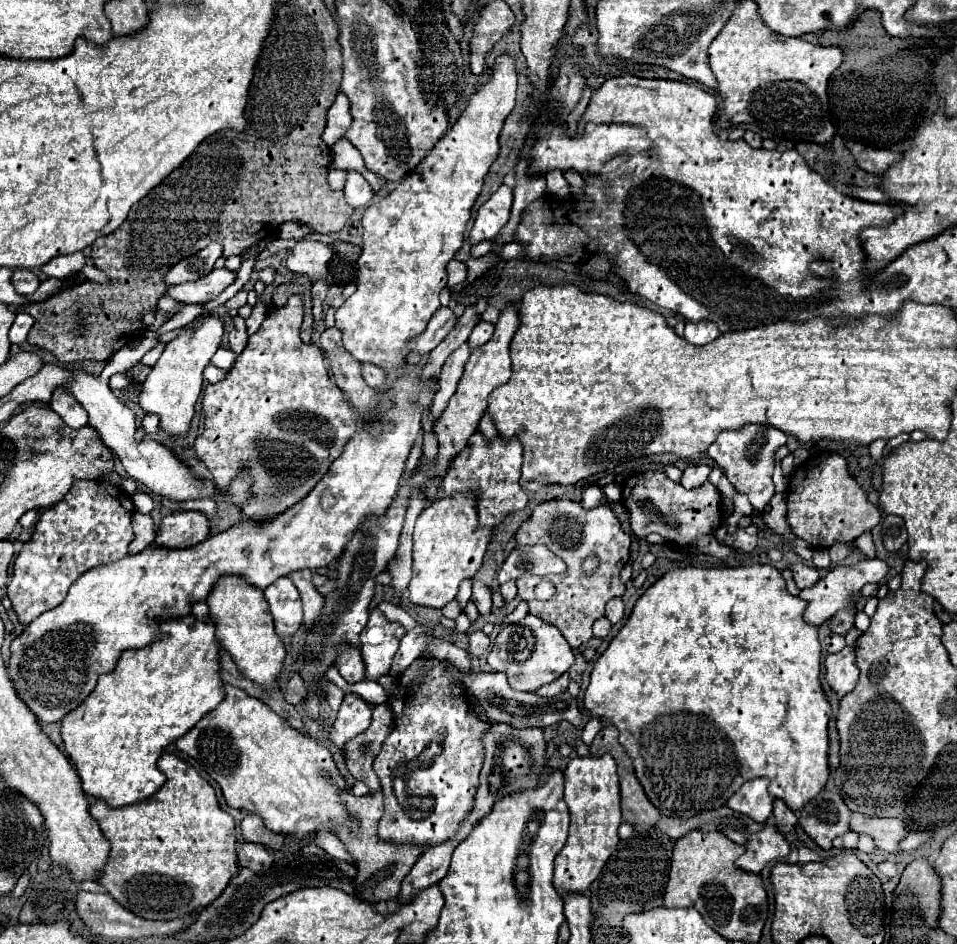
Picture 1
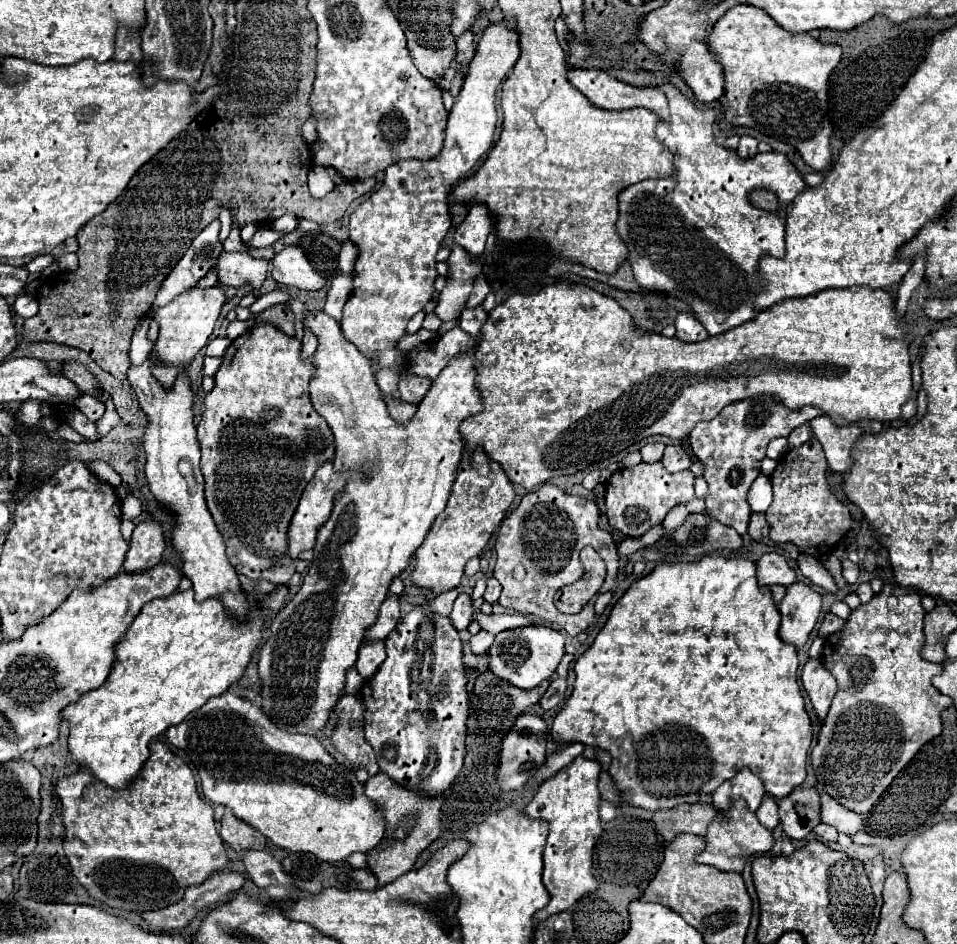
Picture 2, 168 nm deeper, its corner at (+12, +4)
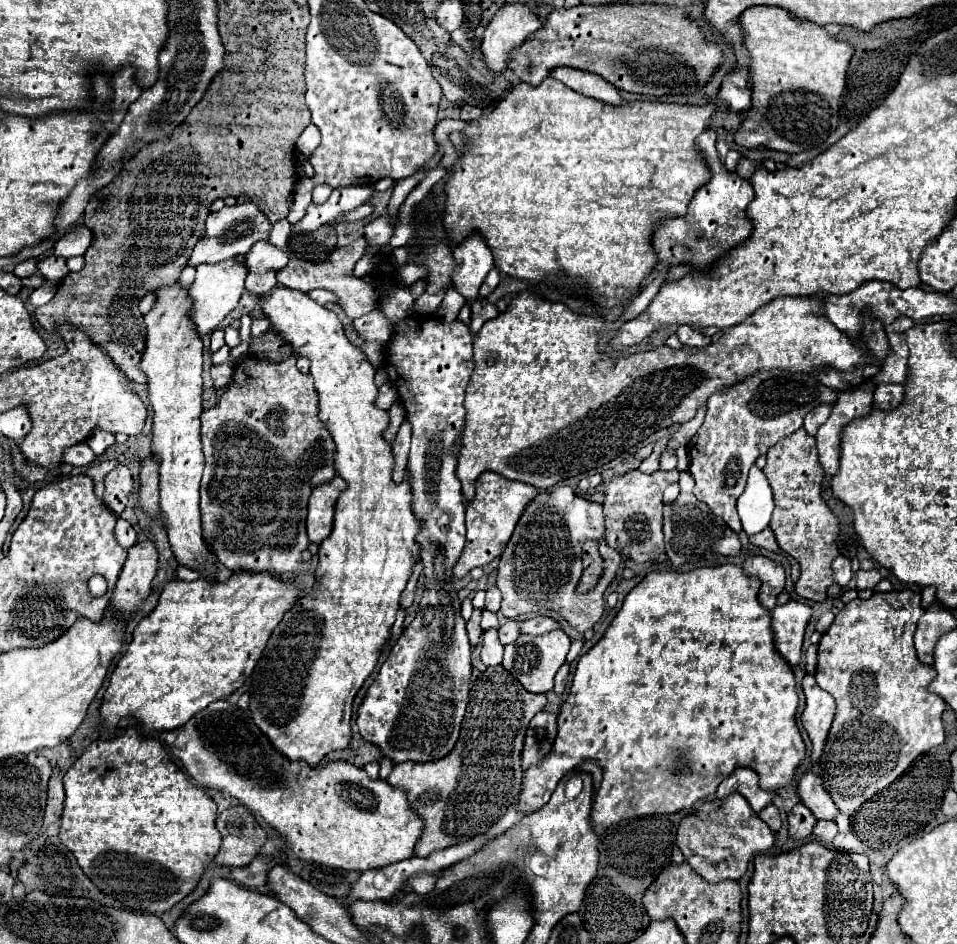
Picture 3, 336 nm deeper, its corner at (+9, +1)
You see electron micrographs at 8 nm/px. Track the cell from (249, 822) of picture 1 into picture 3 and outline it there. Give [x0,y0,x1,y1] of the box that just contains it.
[214,805,266,867]

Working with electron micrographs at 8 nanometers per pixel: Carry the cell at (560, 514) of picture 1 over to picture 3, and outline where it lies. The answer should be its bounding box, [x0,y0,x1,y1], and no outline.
[496,485,622,633]

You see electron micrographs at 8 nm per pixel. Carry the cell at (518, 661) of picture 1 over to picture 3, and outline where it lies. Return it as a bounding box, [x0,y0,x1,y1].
[504,629,570,693]

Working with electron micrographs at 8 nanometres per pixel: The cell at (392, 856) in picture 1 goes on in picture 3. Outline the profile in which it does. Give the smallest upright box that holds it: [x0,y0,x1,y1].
[388,667,546,857]

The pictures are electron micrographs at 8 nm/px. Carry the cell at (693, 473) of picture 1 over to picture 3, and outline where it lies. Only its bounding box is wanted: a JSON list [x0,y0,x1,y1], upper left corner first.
[660,449,676,471]

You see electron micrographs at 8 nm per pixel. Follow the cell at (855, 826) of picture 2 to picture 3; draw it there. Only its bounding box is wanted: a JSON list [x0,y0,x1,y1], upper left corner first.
[796,771,836,821]

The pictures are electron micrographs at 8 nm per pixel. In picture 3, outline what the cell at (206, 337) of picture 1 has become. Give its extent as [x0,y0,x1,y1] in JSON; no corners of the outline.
[190,259,248,337]

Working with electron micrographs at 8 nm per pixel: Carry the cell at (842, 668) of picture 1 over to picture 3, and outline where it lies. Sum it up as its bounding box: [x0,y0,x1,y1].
[802,675,834,761]

